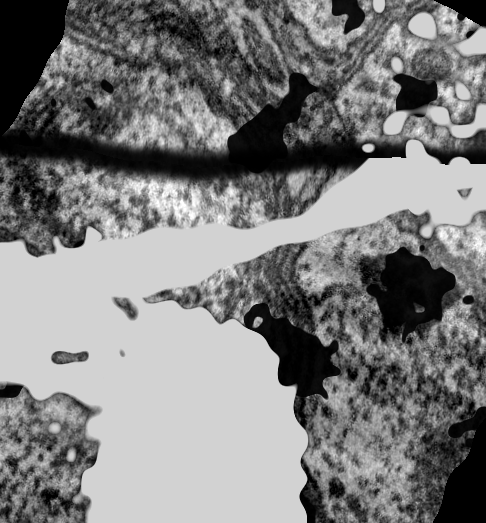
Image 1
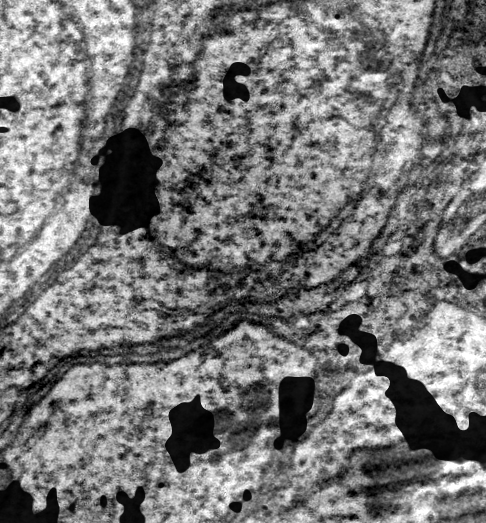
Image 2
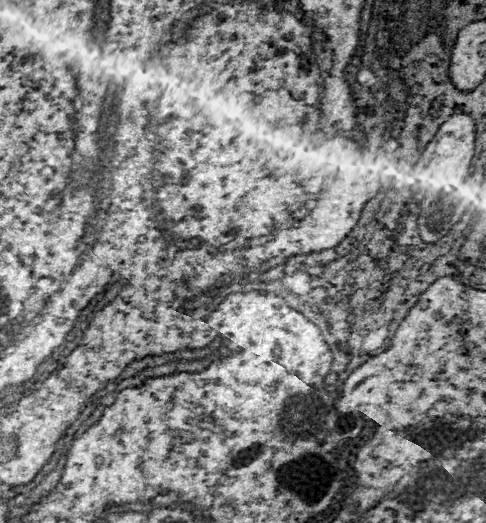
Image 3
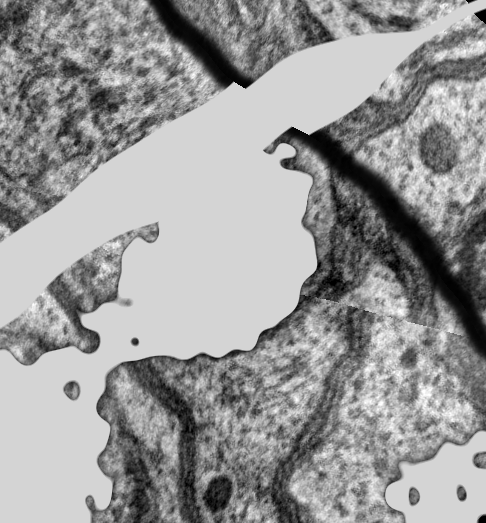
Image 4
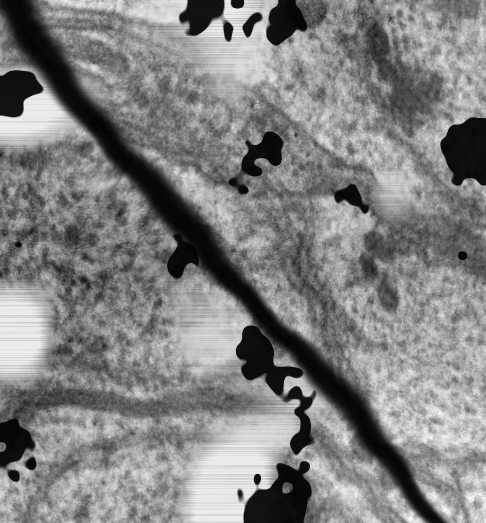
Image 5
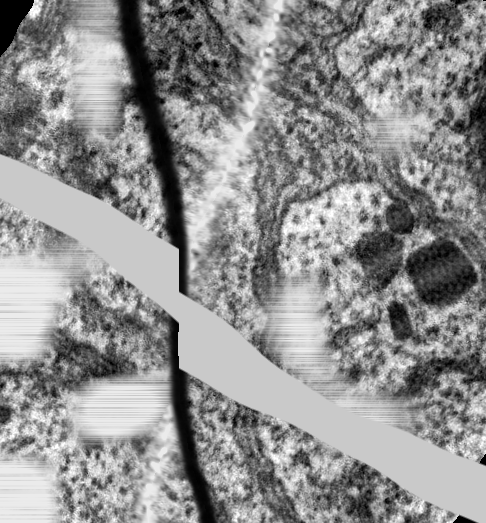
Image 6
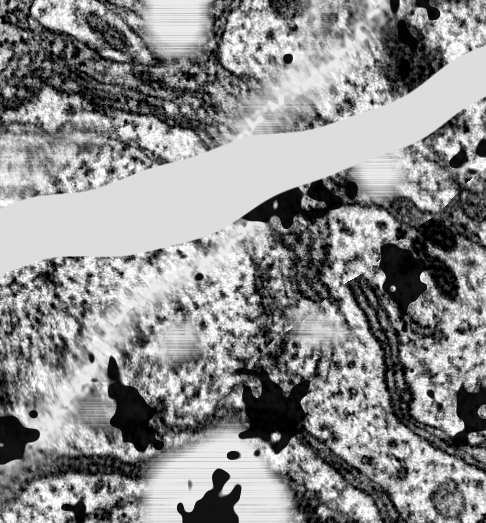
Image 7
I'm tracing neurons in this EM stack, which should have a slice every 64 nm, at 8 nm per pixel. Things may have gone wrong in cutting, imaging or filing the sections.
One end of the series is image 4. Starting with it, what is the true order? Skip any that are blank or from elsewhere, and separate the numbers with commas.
4, 5, 7, 2, 1, 3, 6

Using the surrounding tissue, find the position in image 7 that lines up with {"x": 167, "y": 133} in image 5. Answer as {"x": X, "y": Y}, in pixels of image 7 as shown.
{"x": 164, "y": 102}

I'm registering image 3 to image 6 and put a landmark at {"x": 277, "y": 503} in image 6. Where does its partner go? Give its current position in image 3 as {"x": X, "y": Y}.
{"x": 78, "y": 419}

